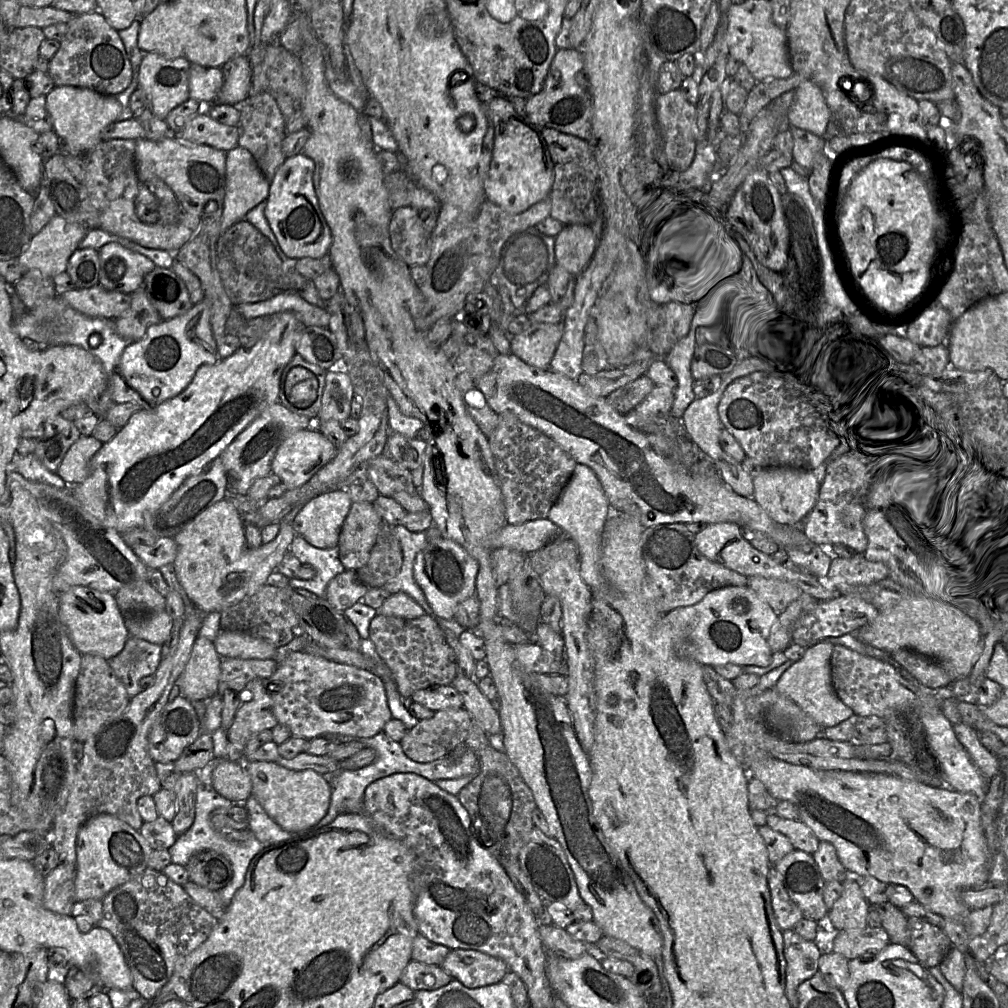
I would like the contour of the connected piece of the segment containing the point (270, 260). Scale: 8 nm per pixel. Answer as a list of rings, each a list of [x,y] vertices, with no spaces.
[[[244,219],[221,233],[216,243],[216,266],[233,306],[261,302],[278,294],[290,293],[299,295],[310,304],[326,307],[327,302],[320,298],[313,281],[294,269],[284,269],[282,259],[271,241]]]

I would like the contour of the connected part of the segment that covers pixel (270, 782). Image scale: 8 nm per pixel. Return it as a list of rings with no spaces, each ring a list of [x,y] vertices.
[[[245,761],[245,767],[252,782],[251,798],[283,830],[304,834],[328,813],[332,790],[325,776],[312,770],[290,770],[276,762]]]

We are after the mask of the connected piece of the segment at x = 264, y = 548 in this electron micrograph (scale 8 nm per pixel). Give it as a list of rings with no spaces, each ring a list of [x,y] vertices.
[[[221,500],[197,515],[173,539],[177,544],[177,556],[172,564],[176,578],[186,595],[198,611],[202,613],[221,612],[224,608],[236,604],[271,582],[284,555],[289,551],[296,537],[292,522],[281,522],[277,537],[258,548],[248,546],[244,537],[244,526],[240,513],[228,500]]]

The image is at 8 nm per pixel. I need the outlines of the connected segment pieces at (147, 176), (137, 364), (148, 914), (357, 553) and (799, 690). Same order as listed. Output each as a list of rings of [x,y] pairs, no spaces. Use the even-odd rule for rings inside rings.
[[[172,134],[160,140],[136,139],[135,165],[140,183],[146,183],[155,176],[163,180],[174,192],[182,211],[198,219],[198,227],[204,206],[211,200],[223,200],[224,198],[227,180],[226,152],[223,150],[204,144],[192,144],[180,141],[175,139]]]
[[[203,300],[183,315],[150,326],[141,340],[125,348],[118,371],[146,399],[161,404],[185,390],[200,367],[218,362],[208,301]]]
[[[148,867],[141,875],[109,892],[102,902],[103,916],[96,926],[108,930],[115,938],[131,971],[133,987],[146,1000],[155,997],[171,978],[176,963],[203,944],[218,924],[218,920],[199,906],[182,886]]]
[[[353,502],[339,535],[339,559],[346,570],[358,571],[369,559],[383,519],[369,502]]]
[[[821,641],[806,648],[804,656],[795,662],[779,678],[774,689],[794,701],[808,716],[823,728],[836,726],[855,712],[847,706],[835,691],[831,676],[831,657],[835,644]]]

